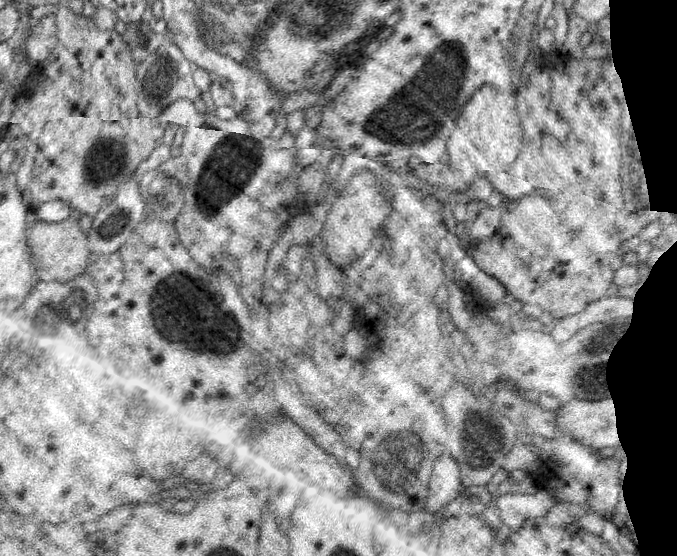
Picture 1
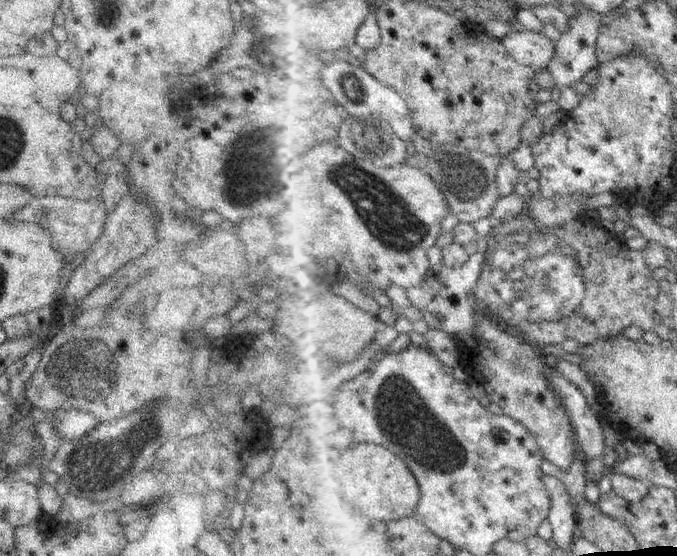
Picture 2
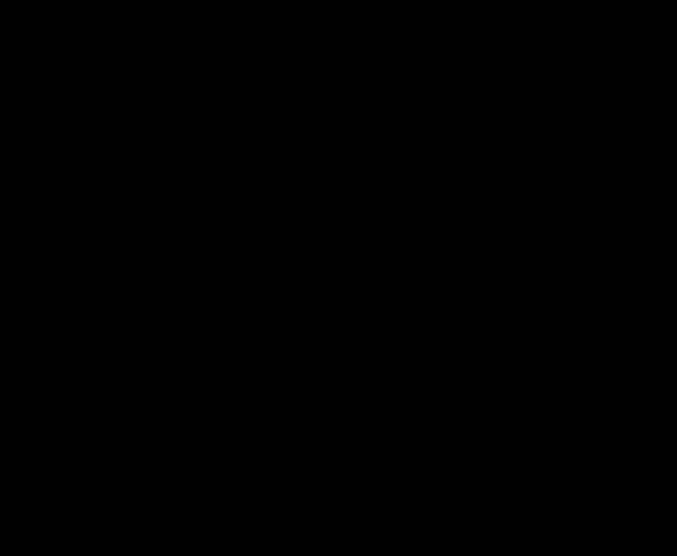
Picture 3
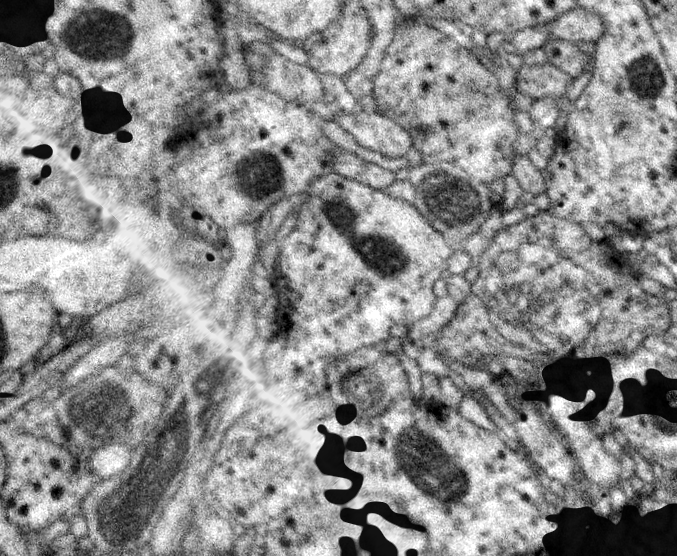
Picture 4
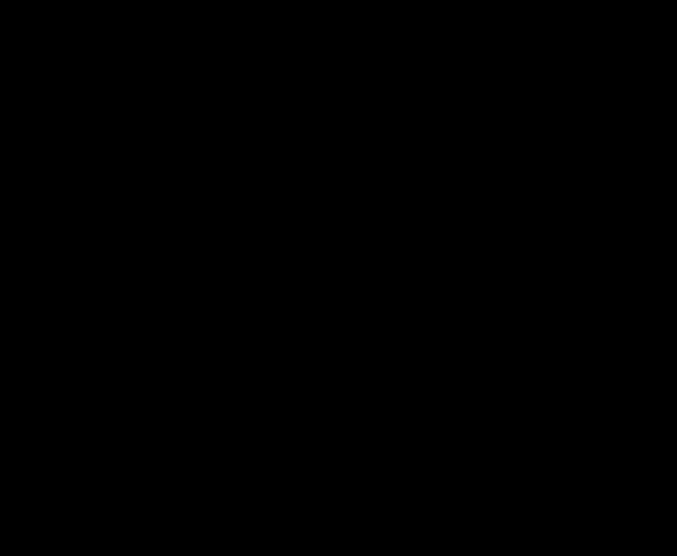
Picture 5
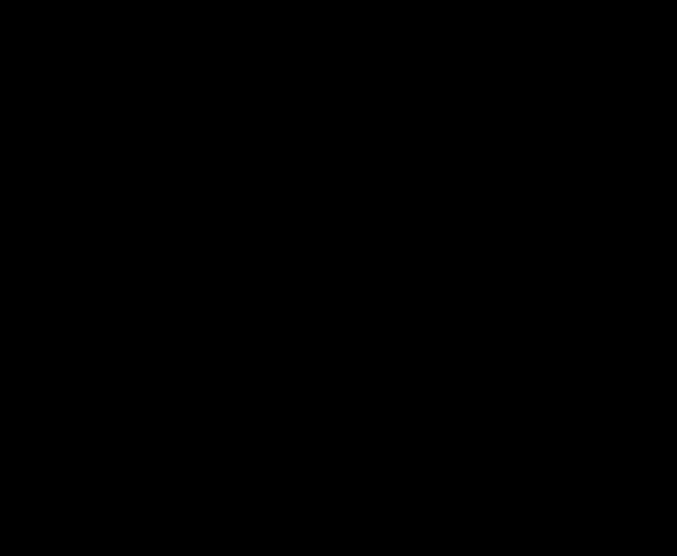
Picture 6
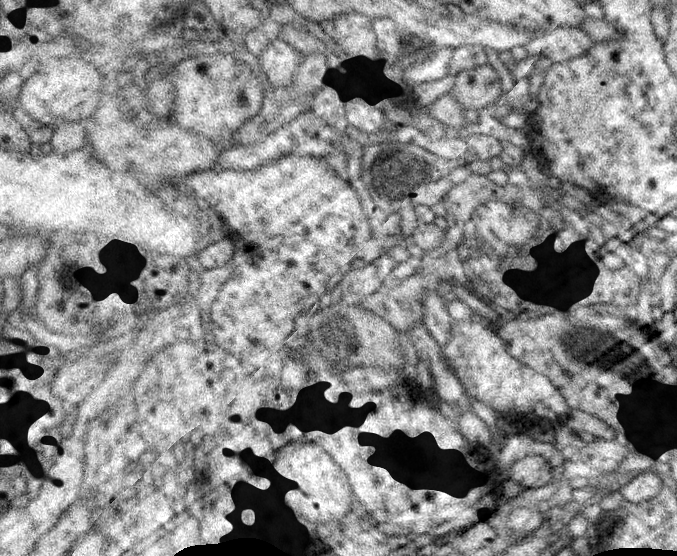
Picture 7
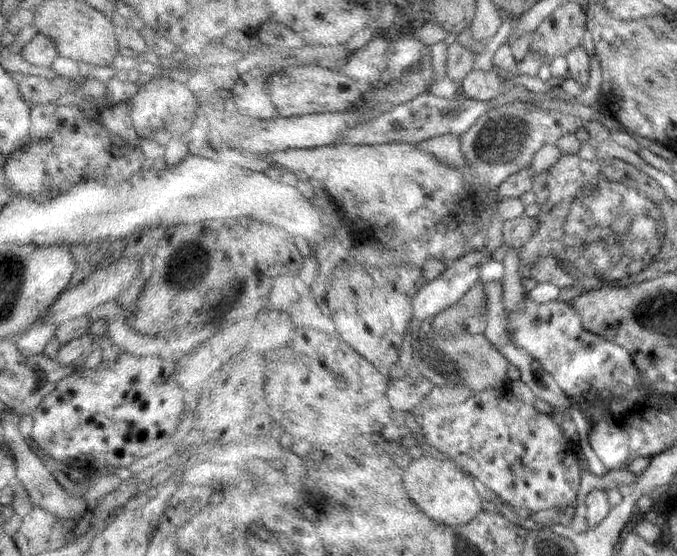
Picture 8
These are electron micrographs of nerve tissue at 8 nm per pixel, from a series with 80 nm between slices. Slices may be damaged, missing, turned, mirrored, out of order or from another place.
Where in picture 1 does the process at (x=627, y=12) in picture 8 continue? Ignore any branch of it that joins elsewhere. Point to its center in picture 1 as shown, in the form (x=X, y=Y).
(x=41, y=40)

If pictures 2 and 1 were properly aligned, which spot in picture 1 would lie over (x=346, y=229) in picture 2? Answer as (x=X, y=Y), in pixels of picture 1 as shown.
(x=259, y=204)

